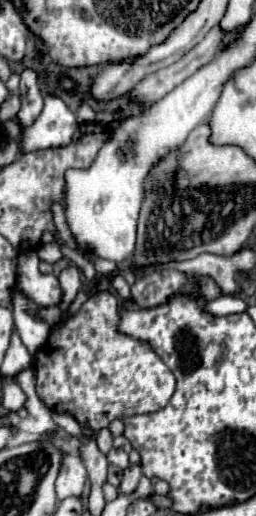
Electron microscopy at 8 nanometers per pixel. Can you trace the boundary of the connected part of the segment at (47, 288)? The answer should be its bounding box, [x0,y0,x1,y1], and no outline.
[18,250,62,306]

